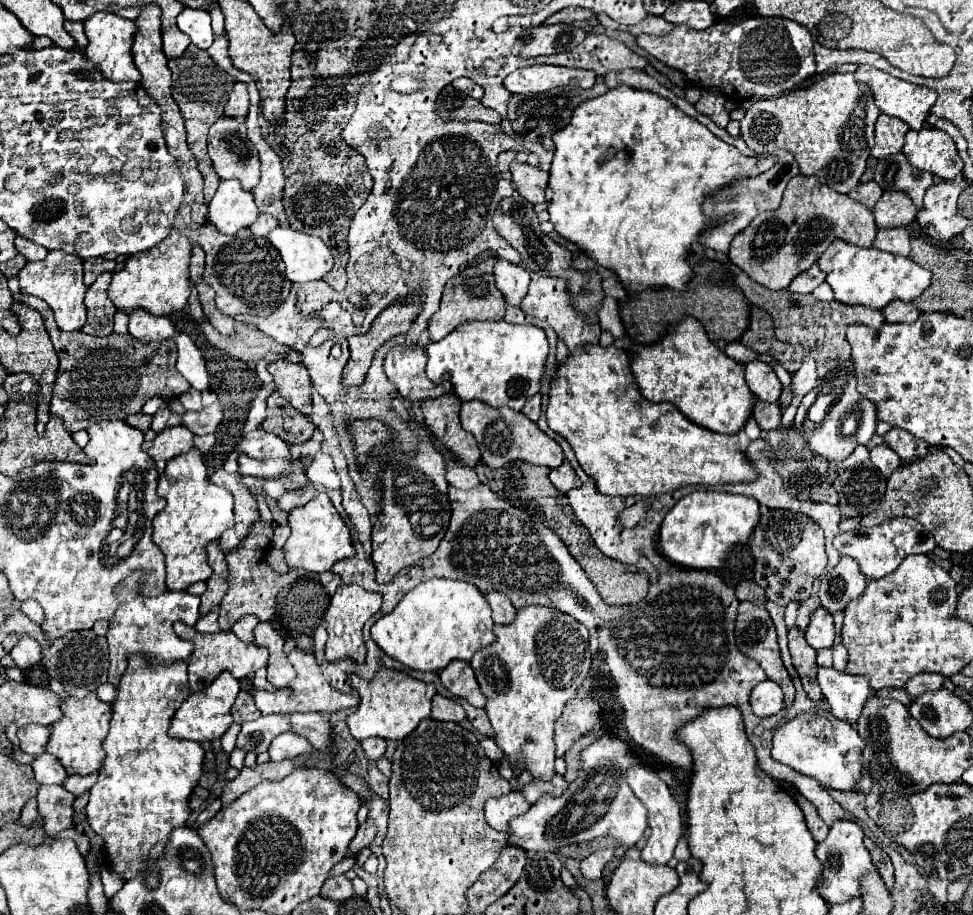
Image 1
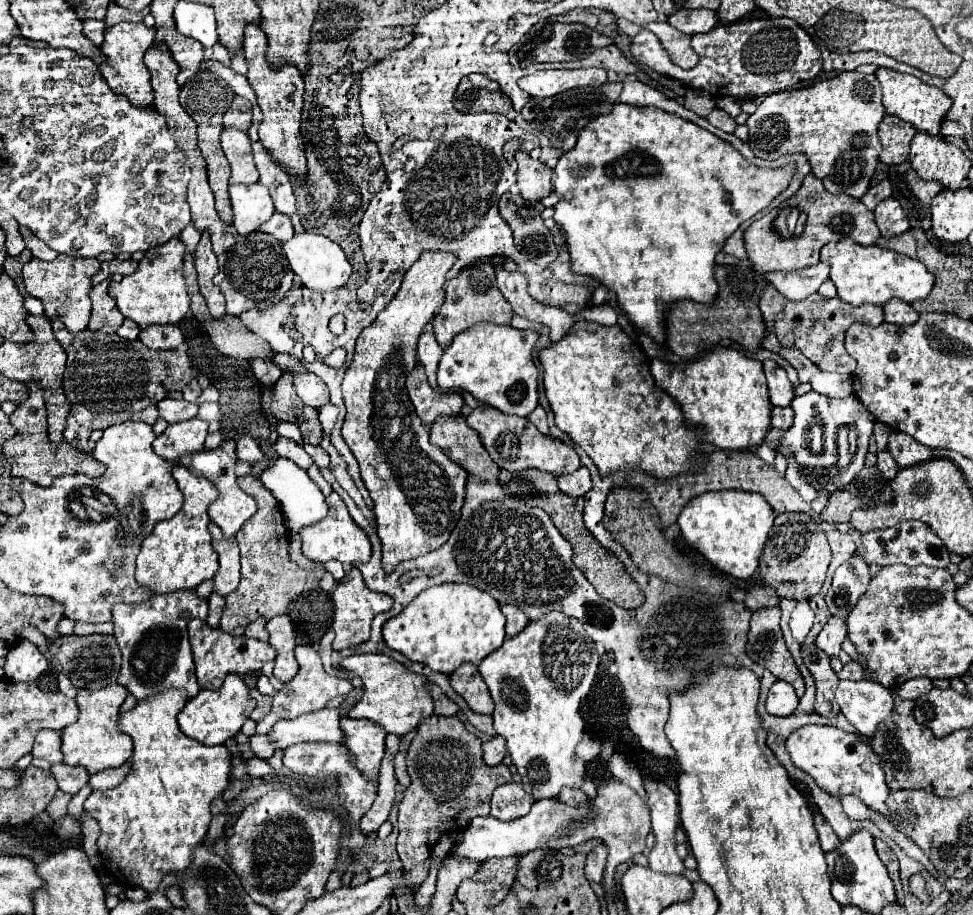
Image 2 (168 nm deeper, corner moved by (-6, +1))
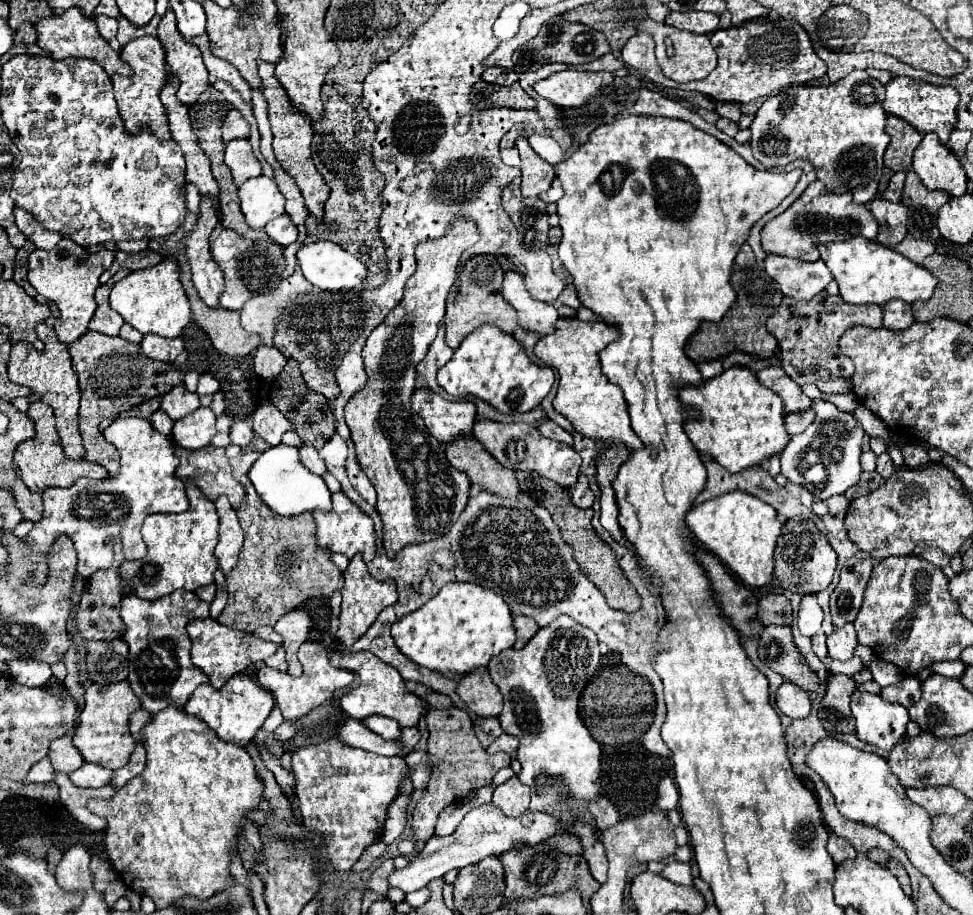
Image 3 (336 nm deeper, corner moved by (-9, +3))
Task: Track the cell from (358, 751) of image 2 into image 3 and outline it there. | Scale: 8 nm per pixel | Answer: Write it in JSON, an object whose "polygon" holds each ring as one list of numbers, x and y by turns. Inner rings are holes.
{"polygon":[[368,716,362,720,364,726,368,726,372,732,380,734,382,738,388,738,388,740,398,740,400,738,400,726,396,720,392,718,384,718,384,716]]}

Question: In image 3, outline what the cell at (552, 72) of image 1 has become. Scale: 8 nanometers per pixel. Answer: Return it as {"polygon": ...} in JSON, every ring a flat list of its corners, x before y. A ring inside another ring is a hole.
{"polygon":[[556,72,534,84,534,90,560,108,580,108,600,96,602,88,612,84,610,72]]}

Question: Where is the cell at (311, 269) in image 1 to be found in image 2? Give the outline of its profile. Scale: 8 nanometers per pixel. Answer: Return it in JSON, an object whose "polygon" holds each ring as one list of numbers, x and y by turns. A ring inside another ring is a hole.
{"polygon":[[303,232,303,234,295,234,293,238,289,238,283,244,283,252,293,268,293,272,299,276,299,280,313,290,325,292,325,290,335,290,345,286,345,282,351,276,351,264,347,262,343,250,339,244,335,244,333,240,329,240,327,236,319,236,319,234,311,234,311,232]]}

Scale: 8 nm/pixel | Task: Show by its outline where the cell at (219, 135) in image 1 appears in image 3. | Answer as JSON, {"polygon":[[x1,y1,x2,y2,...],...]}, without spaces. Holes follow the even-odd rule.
{"polygon":[[232,140,226,144,226,164,232,172,232,180,236,186,242,186,248,178,262,174,260,162,254,156,248,140]]}

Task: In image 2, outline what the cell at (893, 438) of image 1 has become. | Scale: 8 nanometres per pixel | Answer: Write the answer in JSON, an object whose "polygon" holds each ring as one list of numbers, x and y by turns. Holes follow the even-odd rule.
{"polygon":[[891,432,887,450,893,454,893,458,897,460,897,464,901,468,915,466,915,464,921,464,921,462,927,462,933,458,933,454,927,446,919,444,913,436,909,436,905,432]]}

